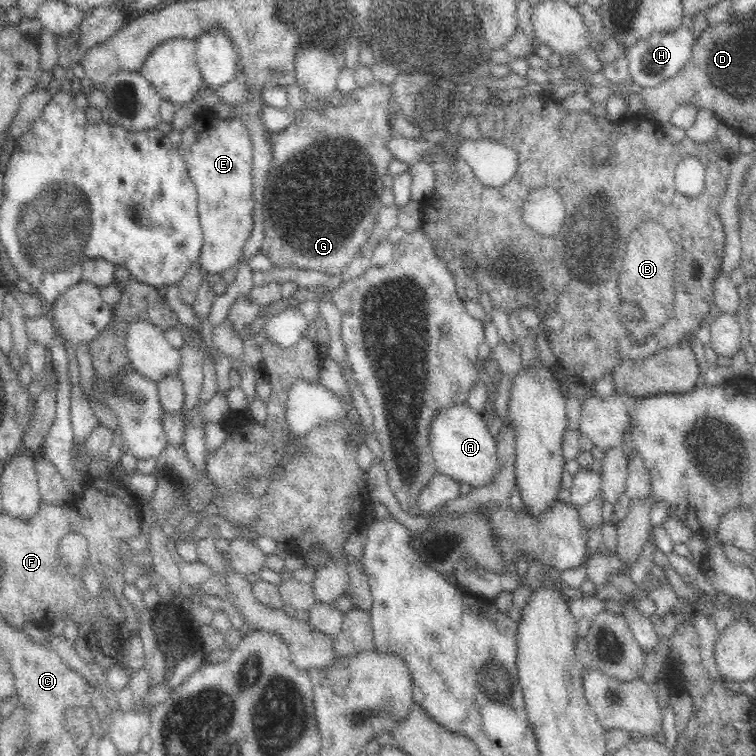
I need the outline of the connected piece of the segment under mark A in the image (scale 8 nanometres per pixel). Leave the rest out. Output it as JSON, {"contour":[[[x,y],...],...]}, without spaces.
{"contour":[[[466,402],[440,409],[432,419],[429,432],[436,472],[444,473],[460,484],[472,484],[473,487],[488,482],[497,469],[496,438],[489,433],[479,413],[470,409]]]}

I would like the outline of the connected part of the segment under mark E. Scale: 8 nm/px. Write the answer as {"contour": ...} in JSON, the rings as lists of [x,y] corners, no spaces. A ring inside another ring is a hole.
{"contour":[[[207,107],[196,114],[195,122],[194,126],[180,131],[181,142],[176,147],[187,164],[198,195],[203,244],[197,266],[203,274],[216,278],[228,269],[236,269],[255,230],[254,147],[247,128],[234,116],[221,118]]]}

